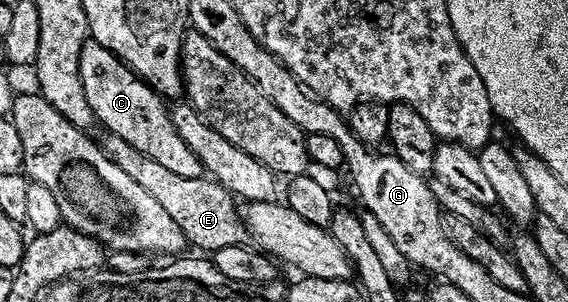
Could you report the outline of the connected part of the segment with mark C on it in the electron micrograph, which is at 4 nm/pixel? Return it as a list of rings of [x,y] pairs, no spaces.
[[[92,37],[85,40],[83,53],[79,57],[79,77],[96,122],[102,123],[108,134],[123,137],[127,145],[135,145],[139,153],[147,153],[151,161],[159,161],[159,165],[171,169],[171,173],[179,177],[202,178],[201,162],[175,129],[170,108],[161,104],[164,103],[162,96],[138,77],[119,56],[99,45],[99,41]]]

